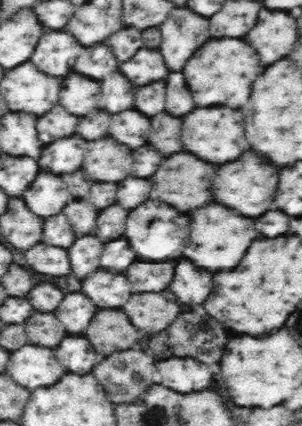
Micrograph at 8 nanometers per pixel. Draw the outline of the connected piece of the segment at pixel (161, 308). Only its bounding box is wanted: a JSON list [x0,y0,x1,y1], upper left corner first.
[122,292,180,334]

